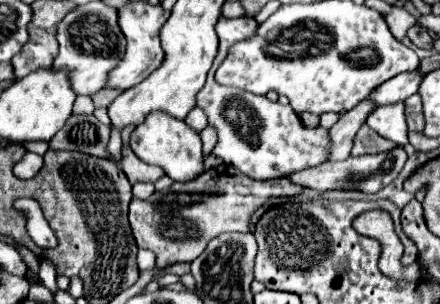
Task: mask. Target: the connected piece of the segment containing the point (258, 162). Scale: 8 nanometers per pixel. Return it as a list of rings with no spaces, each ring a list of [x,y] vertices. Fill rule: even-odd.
[[[220,17],[218,19],[216,35],[220,39],[220,49],[218,49],[214,65],[208,73],[206,85],[198,93],[198,107],[202,107],[206,111],[210,125],[216,127],[216,131],[218,131],[218,143],[212,153],[216,157],[220,157],[224,163],[240,169],[244,175],[248,175],[256,181],[268,181],[268,179],[288,177],[296,171],[316,167],[324,161],[328,161],[332,141],[330,141],[328,129],[304,127],[290,105],[282,107],[280,103],[272,103],[266,97],[258,97],[254,93],[224,87],[214,81],[214,73],[216,73],[218,65],[224,61],[230,45],[252,37],[256,33],[256,29],[258,29],[258,23],[252,17],[242,17],[242,19]]]

